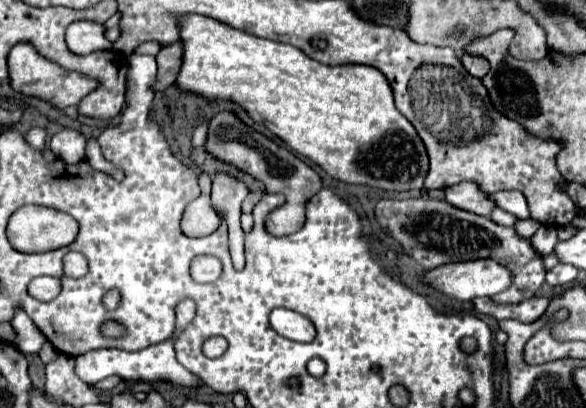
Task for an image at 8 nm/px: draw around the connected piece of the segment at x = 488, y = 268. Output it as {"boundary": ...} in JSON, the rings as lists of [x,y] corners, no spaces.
{"boundary":[[[478,259],[478,261],[466,261],[466,263],[450,263],[450,265],[442,265],[432,271],[426,271],[422,275],[422,283],[438,289],[448,299],[466,303],[476,297],[492,297],[492,295],[508,289],[512,281],[510,281],[510,271],[506,267],[502,267],[490,259]]]}

